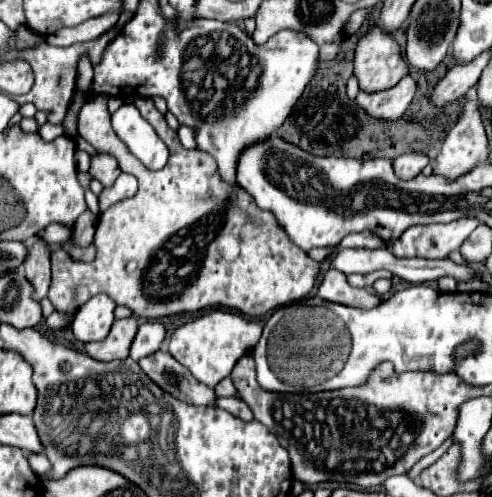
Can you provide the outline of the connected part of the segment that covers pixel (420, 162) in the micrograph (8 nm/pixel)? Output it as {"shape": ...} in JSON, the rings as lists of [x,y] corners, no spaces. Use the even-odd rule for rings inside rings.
{"shape":[[[410,151],[410,153],[404,153],[404,155],[400,155],[400,157],[394,159],[394,171],[396,171],[396,175],[398,175],[400,179],[412,179],[412,177],[416,177],[428,163],[430,163],[428,155]]]}

